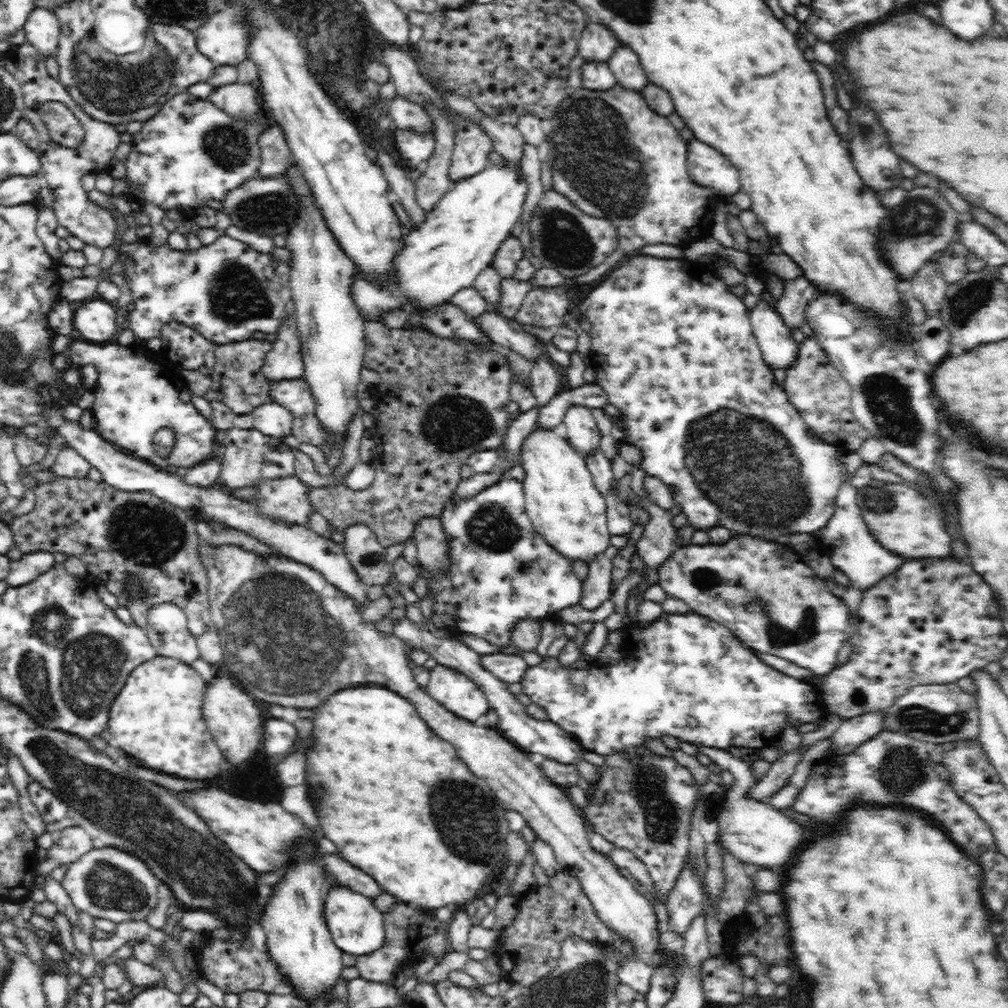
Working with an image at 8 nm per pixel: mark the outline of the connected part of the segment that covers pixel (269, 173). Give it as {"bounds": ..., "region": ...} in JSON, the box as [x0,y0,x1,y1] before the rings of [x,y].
{"bounds":[258,126,296,178],"region":[[[279,126],[266,129],[259,136],[259,147],[261,163],[258,174],[262,178],[280,178],[290,168],[296,168],[291,148]]]}

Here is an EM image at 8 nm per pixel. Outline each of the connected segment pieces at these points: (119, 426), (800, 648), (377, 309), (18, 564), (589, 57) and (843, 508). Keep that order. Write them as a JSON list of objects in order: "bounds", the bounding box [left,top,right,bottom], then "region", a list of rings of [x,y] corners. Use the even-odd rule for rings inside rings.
[{"bounds":[65,338,220,469],"region":[[[75,338],[65,354],[79,368],[86,366],[86,364],[94,364],[96,370],[98,370],[97,383],[92,388],[96,400],[94,400],[94,404],[89,410],[96,421],[94,430],[104,440],[115,445],[126,455],[149,462],[155,465],[156,468],[174,464],[177,467],[183,466],[190,469],[200,461],[213,457],[215,448],[218,446],[216,438],[220,437],[220,432],[195,407],[193,404],[193,393],[189,390],[189,386],[182,376],[178,377],[180,379],[180,384],[178,384],[170,376],[166,376],[164,372],[156,370],[154,362],[148,360],[146,356],[142,356],[138,352],[132,352],[126,346],[116,346],[116,344],[94,346],[92,342]],[[160,428],[169,428],[174,433],[175,443],[167,457],[158,456],[154,448],[154,434]]]},{"bounds":[656,534,852,676],"region":[[[738,534],[724,544],[684,545],[676,548],[657,572],[659,578],[656,584],[668,597],[680,598],[692,612],[727,625],[750,648],[780,656],[815,675],[824,676],[832,672],[838,662],[838,652],[849,638],[847,628],[852,610],[846,604],[846,597],[833,595],[826,581],[816,578],[812,568],[806,566],[798,554],[780,546],[780,540],[766,542],[760,537]]]},{"bounds":[352,166,526,323],"region":[[[504,166],[504,168],[492,168],[482,169],[480,172],[474,174],[474,176],[469,176],[461,181],[454,183],[454,190],[446,192],[440,200],[434,205],[432,210],[427,211],[425,221],[417,226],[416,228],[411,228],[408,235],[408,244],[404,245],[404,252],[400,252],[400,260],[396,260],[396,284],[392,285],[392,288],[376,288],[376,284],[368,284],[368,280],[364,280],[365,276],[356,276],[356,284],[352,284],[352,292],[356,292],[356,304],[360,304],[359,313],[362,318],[366,321],[372,321],[380,323],[383,318],[384,312],[390,312],[390,310],[402,311],[406,309],[408,304],[419,305],[419,306],[438,306],[449,303],[451,298],[460,290],[465,288],[473,288],[477,277],[484,271],[491,263],[494,261],[495,255],[499,246],[510,236],[514,224],[518,222],[518,218],[522,214],[522,204],[524,204],[524,199],[526,198],[526,182],[522,178],[522,174],[516,170],[516,166]]]},{"bounds":[5,552,55,587],"region":[[[52,552],[23,554],[20,560],[10,560],[10,570],[5,581],[10,587],[30,584],[37,576],[44,574],[55,565]]]},{"bounds":[577,20,619,62],"region":[[[589,20],[580,34],[577,52],[585,62],[607,62],[619,44],[610,28],[602,21]]]},{"bounds":[818,483,910,591],"region":[[[850,483],[841,484],[839,487],[838,498],[834,500],[834,514],[830,516],[828,524],[819,530],[823,538],[818,548],[822,555],[830,558],[834,567],[848,576],[852,587],[863,591],[874,586],[885,576],[896,572],[898,567],[910,558],[891,553],[880,545],[863,521],[862,512],[856,504],[856,489]]]}]

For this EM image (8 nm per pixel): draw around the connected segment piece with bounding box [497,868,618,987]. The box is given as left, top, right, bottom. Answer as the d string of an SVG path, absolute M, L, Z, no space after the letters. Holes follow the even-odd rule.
M560 868L560 872L556 872L544 888L530 892L528 904L542 902L542 912L540 912L540 908L532 908L530 910L532 914L526 914L524 900L520 902L518 916L514 916L510 926L506 926L502 930L504 940L498 948L497 956L501 970L508 972L512 982L523 987L530 987L540 978L548 976L554 968L554 960L558 959L558 956L554 956L554 950L560 950L562 941L570 935L576 935L599 944L615 944L618 941L617 934L599 919L581 886L580 877L576 877L576 873ZM550 912L552 912L552 916L548 918ZM524 926L526 926L528 934L526 934Z

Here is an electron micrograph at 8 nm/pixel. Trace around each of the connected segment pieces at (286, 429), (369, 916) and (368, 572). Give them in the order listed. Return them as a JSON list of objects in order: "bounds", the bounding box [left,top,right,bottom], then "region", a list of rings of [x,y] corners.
[{"bounds":[253,402,292,438],"region":[[[270,402],[254,408],[253,428],[274,438],[286,438],[292,434],[292,413],[280,404]]]},{"bounds":[324,885,384,956],"region":[[[343,885],[330,888],[324,902],[324,918],[334,944],[343,952],[364,956],[384,944],[384,917],[374,907],[373,898],[356,893]]]},{"bounds":[343,524,392,585],"region":[[[352,524],[345,530],[343,549],[354,572],[368,585],[384,585],[392,576],[386,563],[386,547],[378,543],[376,534],[366,524]]]}]

